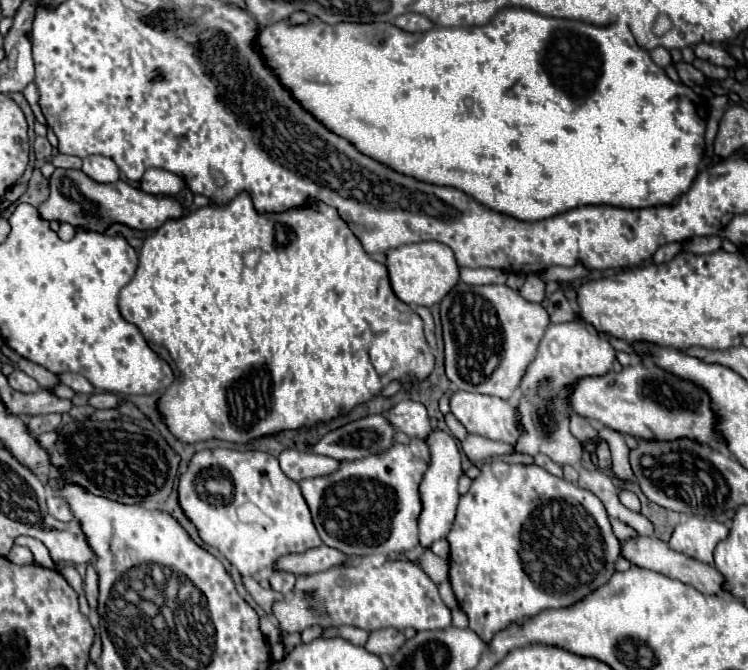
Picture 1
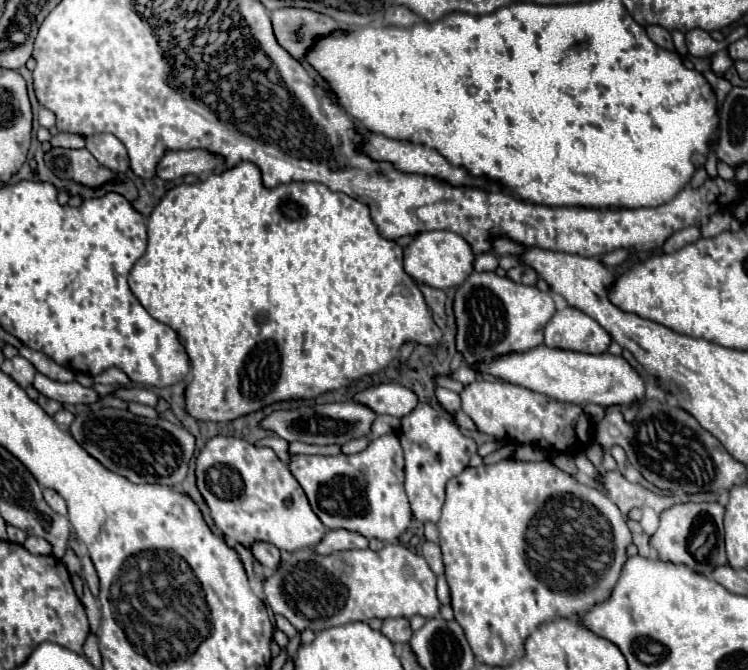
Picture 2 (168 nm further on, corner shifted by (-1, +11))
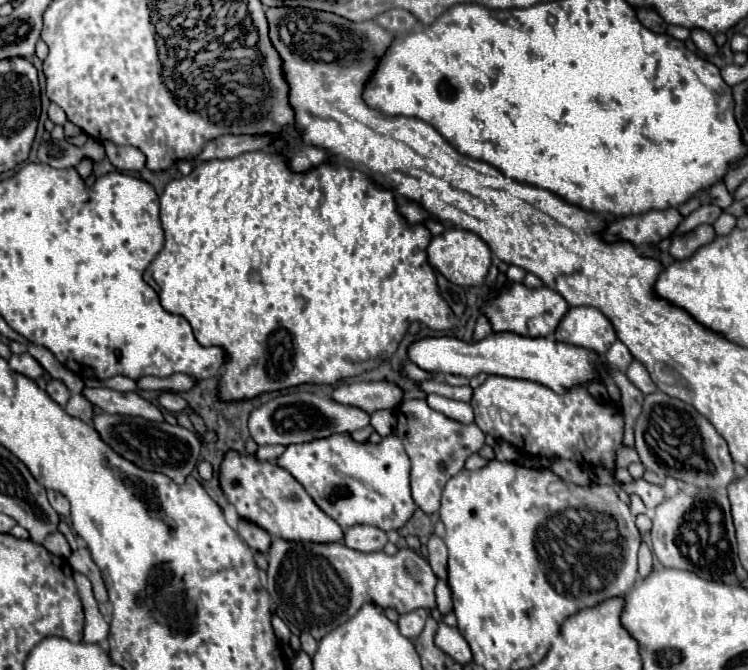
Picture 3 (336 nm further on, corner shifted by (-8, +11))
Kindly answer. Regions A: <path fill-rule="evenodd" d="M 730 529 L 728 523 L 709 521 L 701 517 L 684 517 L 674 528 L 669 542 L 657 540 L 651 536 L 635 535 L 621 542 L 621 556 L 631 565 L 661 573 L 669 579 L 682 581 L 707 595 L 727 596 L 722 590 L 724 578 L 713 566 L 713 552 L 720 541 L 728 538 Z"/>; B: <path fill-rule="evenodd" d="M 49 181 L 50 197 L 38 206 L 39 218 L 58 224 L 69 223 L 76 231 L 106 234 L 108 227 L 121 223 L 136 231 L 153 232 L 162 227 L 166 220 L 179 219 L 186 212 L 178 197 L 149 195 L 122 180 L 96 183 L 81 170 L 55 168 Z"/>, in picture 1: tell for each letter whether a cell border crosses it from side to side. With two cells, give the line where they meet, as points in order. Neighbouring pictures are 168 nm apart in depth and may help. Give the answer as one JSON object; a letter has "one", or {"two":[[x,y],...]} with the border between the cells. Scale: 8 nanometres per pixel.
{"A":{"two":[[669,542],[669,545],[674,550],[683,552],[704,563],[711,563]]},"B":"one"}

